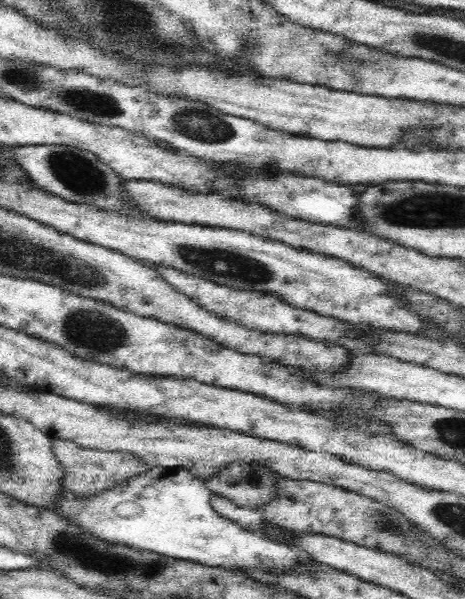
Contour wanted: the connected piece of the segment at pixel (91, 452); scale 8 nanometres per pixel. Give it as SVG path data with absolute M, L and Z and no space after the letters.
M53 440L52 452L59 460L60 469L64 472L64 491L73 493L79 498L90 498L92 495L110 490L116 483L125 483L128 479L144 474L148 468L142 460L129 452L101 452L95 449L77 446L74 442Z

